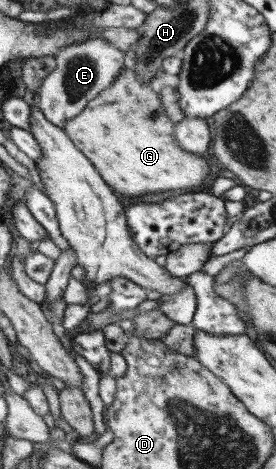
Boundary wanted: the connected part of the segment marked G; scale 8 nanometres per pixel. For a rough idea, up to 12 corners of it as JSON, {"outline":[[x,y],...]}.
{"outline":[[128,62],[65,133],[118,193],[197,191],[178,149]]}

